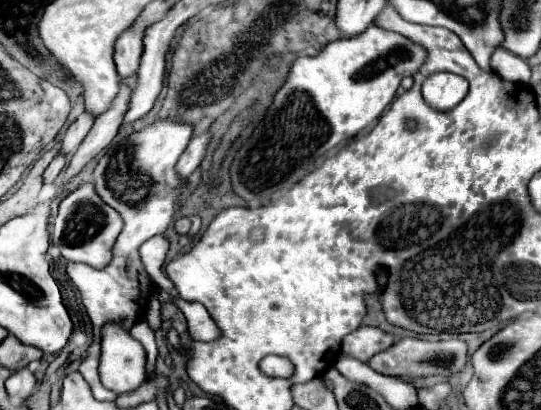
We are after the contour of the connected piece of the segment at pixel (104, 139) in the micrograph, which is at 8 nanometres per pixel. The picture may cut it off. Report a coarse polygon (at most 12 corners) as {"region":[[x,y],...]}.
{"region":[[120,80],[112,106],[98,116],[74,154],[64,180],[112,142],[128,110],[130,82]]}

